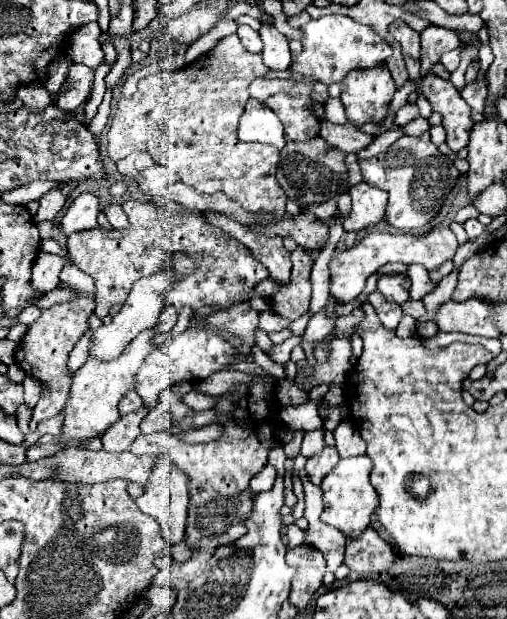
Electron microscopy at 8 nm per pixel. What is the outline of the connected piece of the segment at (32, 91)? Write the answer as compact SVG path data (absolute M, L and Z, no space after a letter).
M33 82L29 86L21 86L17 96L23 100L23 106L27 110L43 110L51 104L51 94L45 90L41 82Z

